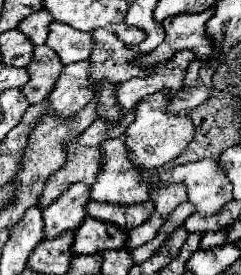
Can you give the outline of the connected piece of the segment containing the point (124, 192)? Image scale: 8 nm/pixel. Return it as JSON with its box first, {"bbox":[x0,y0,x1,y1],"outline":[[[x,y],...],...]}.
{"bbox":[91,137,151,203],"outline":[[[125,137],[103,143],[103,167],[97,181],[91,187],[93,201],[105,203],[145,203],[149,201],[151,185],[143,185],[143,169],[129,161],[129,149]]]}

